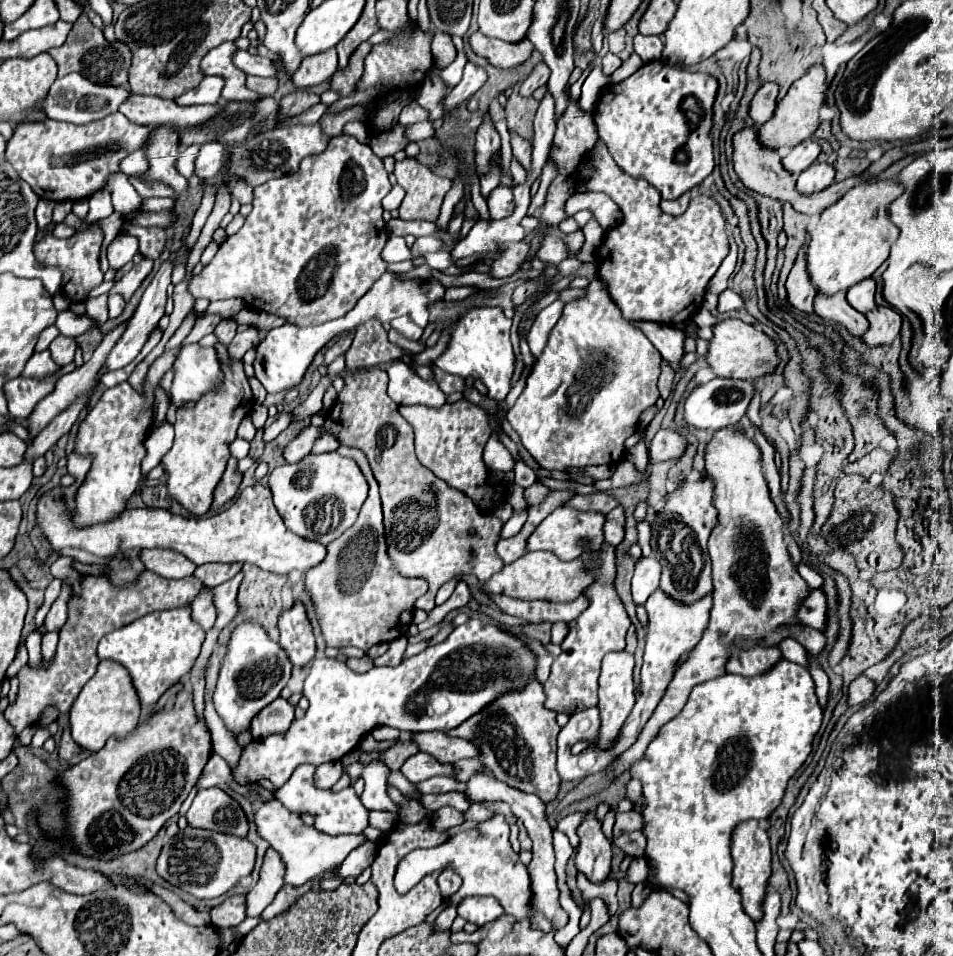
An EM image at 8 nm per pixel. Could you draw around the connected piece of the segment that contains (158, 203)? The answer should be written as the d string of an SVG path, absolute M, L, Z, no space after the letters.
M154 197L154 199L146 199L142 209L144 211L162 211L162 209L170 209L170 207L174 207L174 201L162 201L162 199Z

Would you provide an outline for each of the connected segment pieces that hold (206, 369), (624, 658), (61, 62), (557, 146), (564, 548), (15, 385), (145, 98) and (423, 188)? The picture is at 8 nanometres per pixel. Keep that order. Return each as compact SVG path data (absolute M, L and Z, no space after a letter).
M198 343L186 345L174 363L174 381L170 387L170 401L180 409L188 401L198 401L222 377L216 351L200 347Z
M626 651L622 653L610 653L602 661L602 673L600 673L600 701L598 701L598 711L600 711L600 731L596 739L596 747L610 749L630 715L634 707L634 683L632 683L632 669L634 669L634 657Z
M82 13L78 17L78 21L72 25L70 33L68 33L68 39L66 43L60 47L60 49L50 49L48 51L52 55L52 59L58 63L58 75L64 77L72 71L80 73L94 81L94 83L106 83L106 85L124 85L128 81L128 67L130 67L130 61L132 61L132 55L130 55L130 49L124 45L124 43L108 43L102 35L102 29L94 27L90 23L90 19L86 17L86 13Z
M570 103L566 113L558 119L558 129L554 135L554 147L550 153L552 163L560 175L572 175L574 167L590 151L592 143L598 141L598 131L594 119L584 113L578 103Z
M560 507L554 513L550 513L538 527L536 531L530 535L528 539L528 551L550 551L554 553L560 561L572 561L578 559L578 555L582 555L582 547L578 547L578 539L590 539L590 543L594 543L596 547L602 547L604 541L604 527L606 515L598 513L598 511L580 511L574 507Z
M74 361L58 370L58 375L50 375L50 379L26 379L16 377L4 385L8 397L8 415L4 419L28 419L30 411L38 405L38 401L50 391L54 391L56 381L75 370Z
M130 93L130 99L118 107L130 121L138 125L174 125L180 129L188 129L194 125L206 123L210 117L222 111L222 105L192 105L180 107L170 99L152 97L152 95L136 95Z
M408 157L396 163L394 175L398 179L398 185L402 185L406 191L406 197L400 205L400 217L404 221L436 221L444 195L452 187L452 179L436 175L416 159Z

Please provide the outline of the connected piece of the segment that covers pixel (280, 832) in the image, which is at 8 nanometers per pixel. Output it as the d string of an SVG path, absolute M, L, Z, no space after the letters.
M278 799L262 803L262 807L258 807L254 811L254 823L256 823L256 833L264 841L268 841L268 845L274 851L278 851L282 855L282 863L286 865L284 885L292 885L292 887L298 887L298 885L322 875L324 871L334 869L350 855L352 849L356 849L360 843L366 841L362 835L340 835L340 837L322 835L314 827L306 827L302 823L300 815L286 809L282 805L282 801L278 801Z

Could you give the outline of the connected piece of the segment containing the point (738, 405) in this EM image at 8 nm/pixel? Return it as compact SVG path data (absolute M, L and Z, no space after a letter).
M712 379L706 385L700 385L694 389L684 405L684 419L690 427L706 429L706 431L718 431L730 425L736 425L748 411L748 405L754 395L754 383L752 381L736 381L736 379Z

